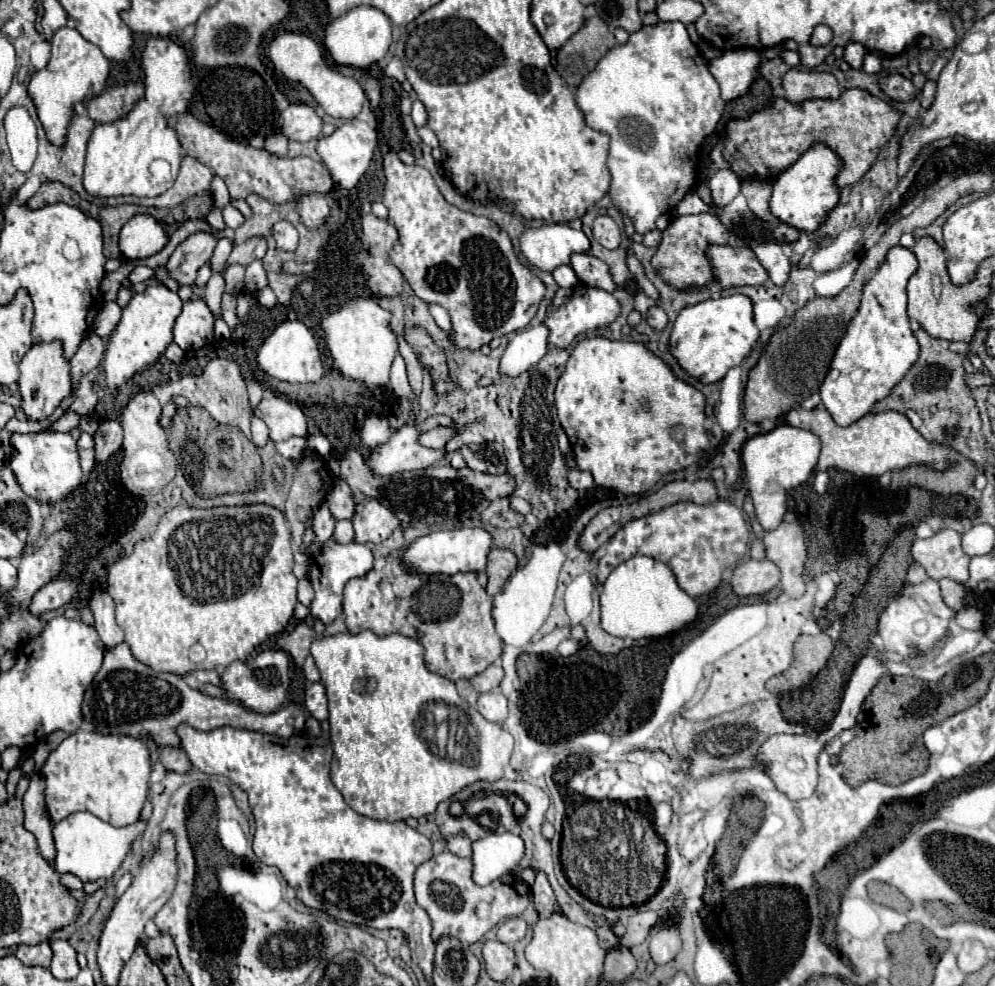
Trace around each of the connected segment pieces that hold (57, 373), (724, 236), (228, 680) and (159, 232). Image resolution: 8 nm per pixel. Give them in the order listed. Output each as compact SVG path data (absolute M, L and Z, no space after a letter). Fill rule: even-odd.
M34 344L20 362L20 408L28 420L46 420L60 406L60 402L70 394L70 362L64 362L60 346Z
M711 213L677 216L668 224L668 228L662 232L662 242L652 256L652 268L660 274L664 282L668 282L672 288L688 290L688 288L704 288L710 284L716 284L712 264L706 256L708 246L724 246L728 244L728 228L720 224L720 220Z
M264 650L250 664L234 662L232 666L224 668L222 674L222 688L226 690L226 698L240 698L240 702L248 702L248 706L252 706L252 710L260 710L260 714L276 710L276 706L280 706L280 702L288 698L288 664L288 656L282 650Z
M148 214L128 220L120 232L120 252L124 258L148 258L168 244L168 232Z

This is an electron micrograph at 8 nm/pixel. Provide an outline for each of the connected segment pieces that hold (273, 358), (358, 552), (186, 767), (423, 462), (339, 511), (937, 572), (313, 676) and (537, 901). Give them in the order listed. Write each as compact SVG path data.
M298 320L282 322L264 340L264 344L260 346L260 352L258 352L258 366L268 376L278 378L282 382L290 382L290 384L312 384L324 376L318 344L316 344L312 332Z
M334 538L328 540L328 546L324 546L324 550L318 554L318 558L312 560L312 568L310 568L310 582L316 590L316 596L310 604L310 612L314 618L318 618L324 624L334 622L336 618L342 616L342 590L344 584L352 578L362 578L372 570L372 552L358 542L350 542L350 544L338 544Z
M160 748L160 760L164 762L164 766L168 770L178 772L178 774L186 774L186 772L192 770L192 762L188 760L184 750L164 750L164 748Z
M416 422L404 424L400 430L396 430L384 446L378 446L374 452L370 452L366 462L372 466L372 472L380 476L392 476L406 470L434 466L442 456L446 456L446 448L424 448L416 442L416 438Z
M340 478L334 480L332 490L328 492L328 508L336 520L350 520L354 516L354 500L346 482Z
M942 530L932 538L916 538L912 544L912 556L922 564L930 578L950 578L954 582L968 582L970 556L960 546L960 534L954 530Z
M308 656L308 658L306 658L306 662L304 662L302 670L304 670L304 674L306 674L306 678L308 678L310 682L318 682L318 680L320 680L320 672L318 672L316 662L314 662L314 658L312 658L312 656Z
M536 874L536 882L532 886L532 896L534 896L534 906L538 910L538 914L542 916L552 916L554 912L558 912L558 904L556 904L556 896L548 884L546 874Z

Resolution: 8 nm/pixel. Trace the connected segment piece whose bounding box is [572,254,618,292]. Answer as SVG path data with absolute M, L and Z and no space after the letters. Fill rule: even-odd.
M576 254L576 258L572 258L572 268L578 280L588 282L588 286L600 286L608 292L614 292L618 288L608 272L608 266L590 254Z

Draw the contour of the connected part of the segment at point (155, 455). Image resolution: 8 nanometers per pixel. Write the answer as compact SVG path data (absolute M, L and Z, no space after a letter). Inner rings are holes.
M152 392L136 394L122 410L124 426L124 460L120 464L122 484L136 496L148 496L160 492L168 482L172 482L176 472L176 458L168 448L166 428L160 424L162 406Z

